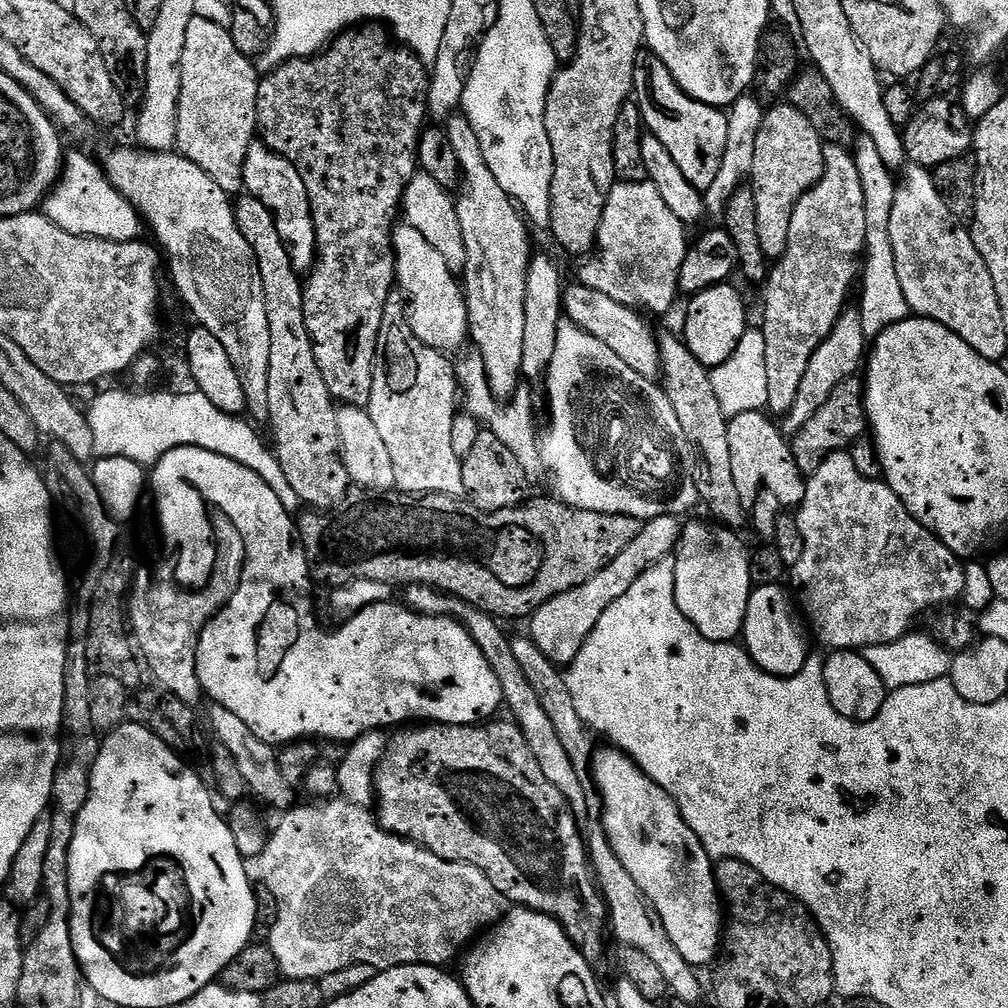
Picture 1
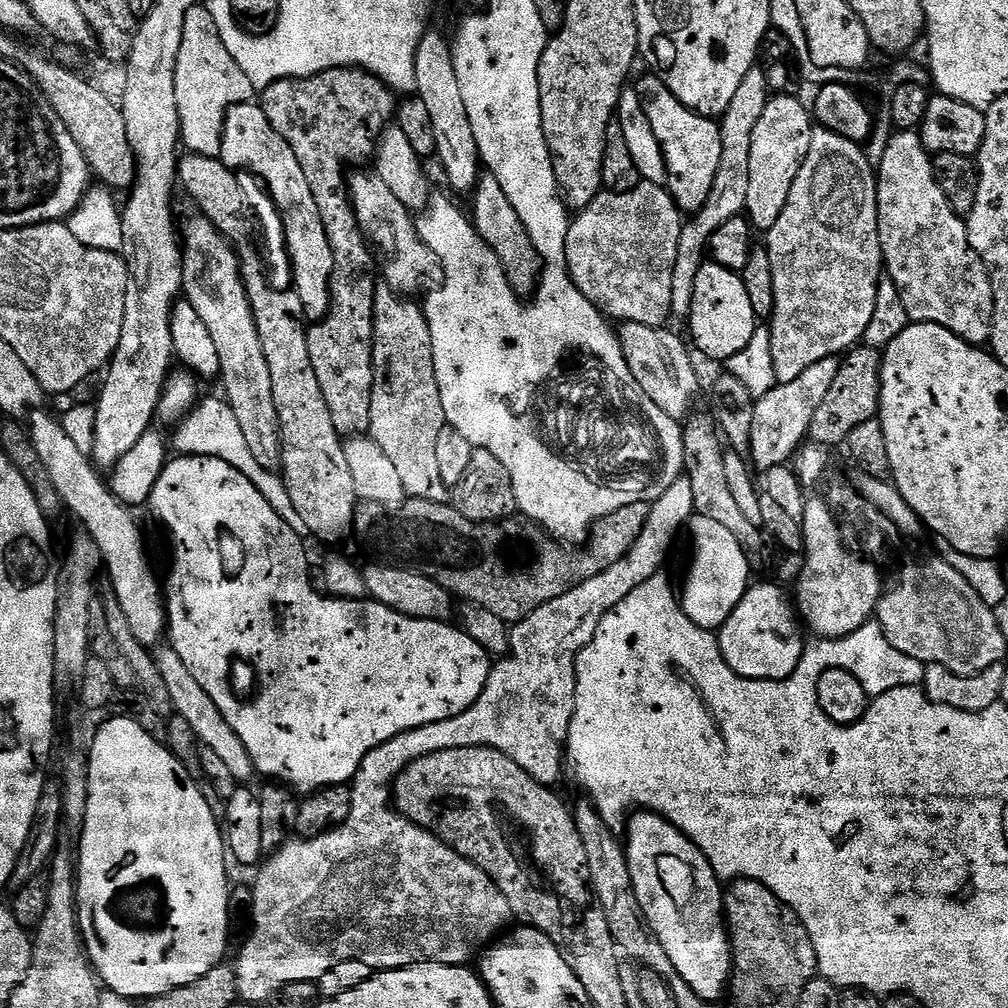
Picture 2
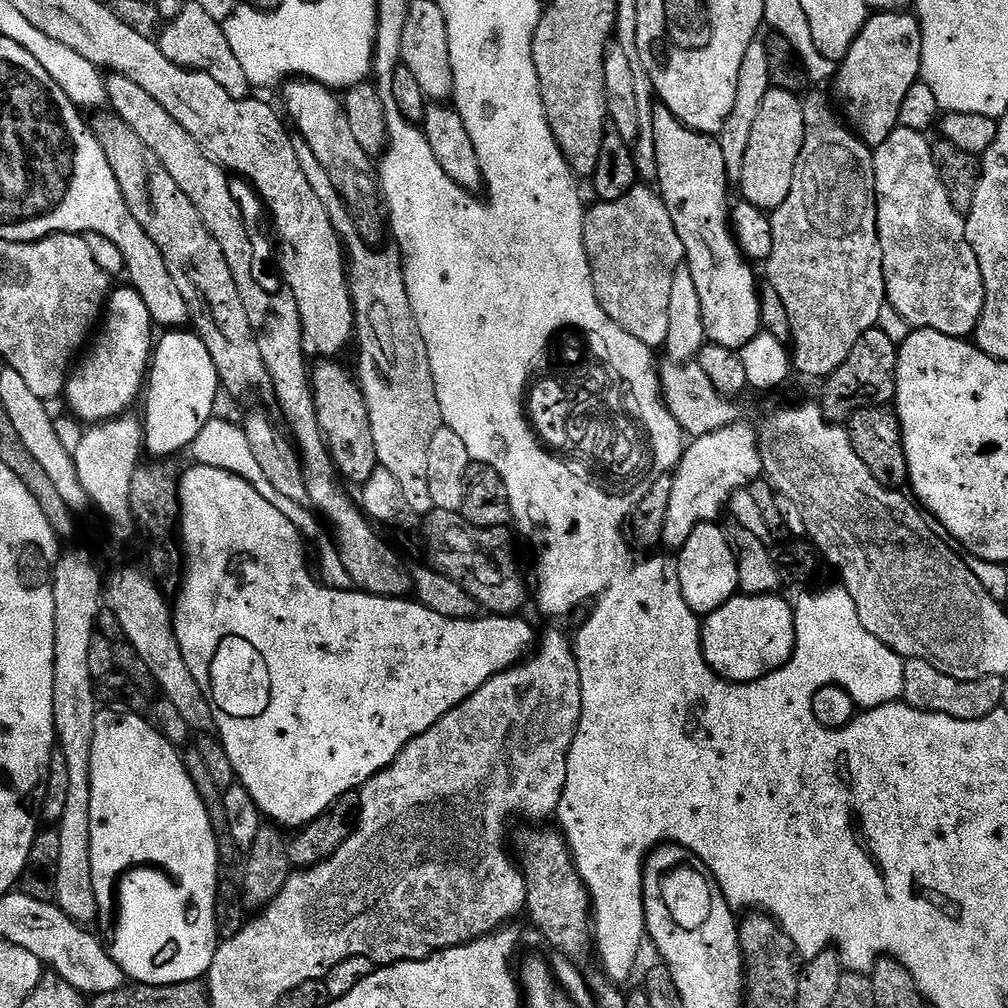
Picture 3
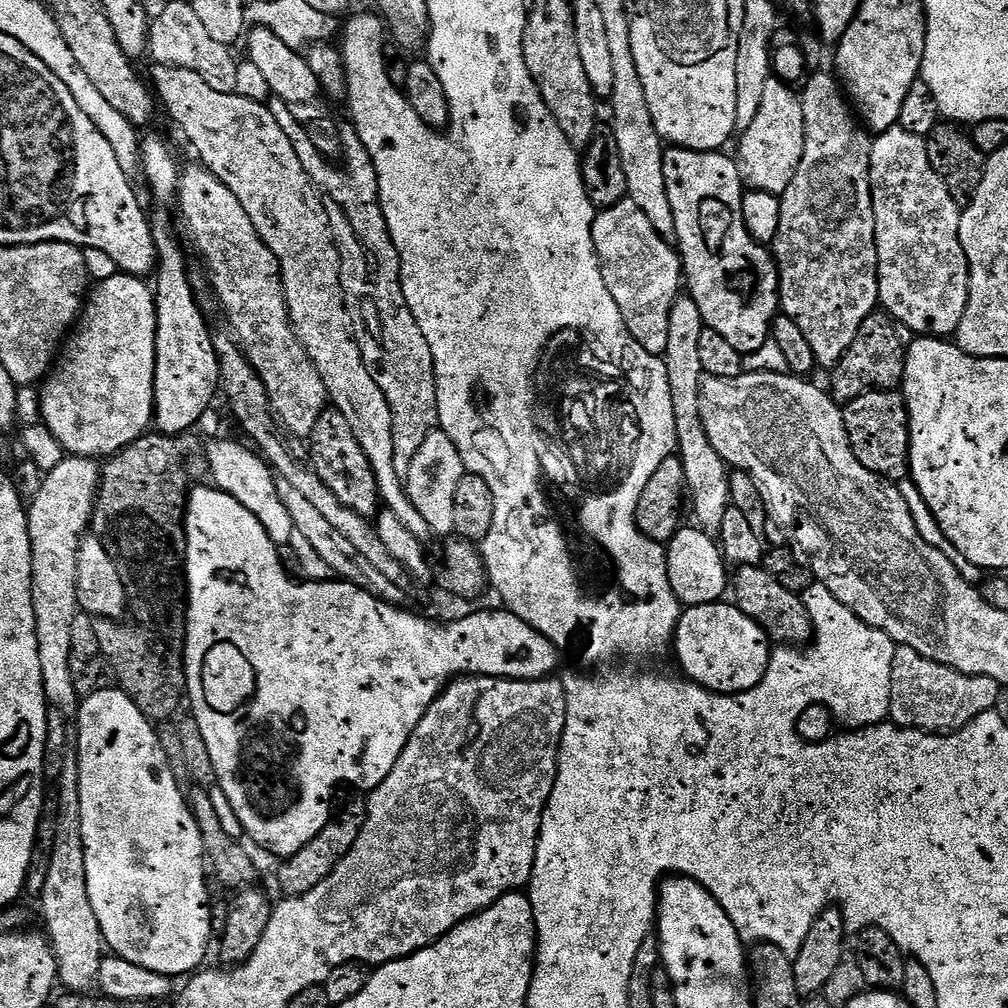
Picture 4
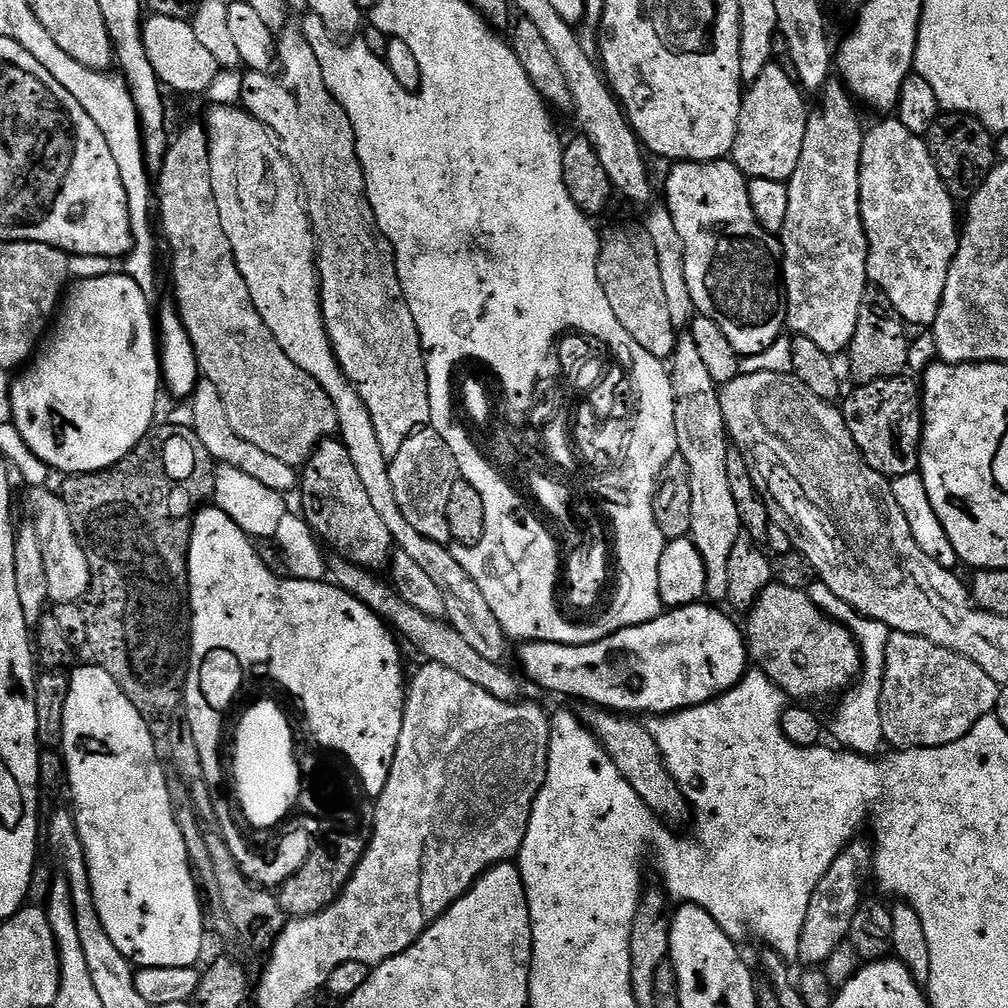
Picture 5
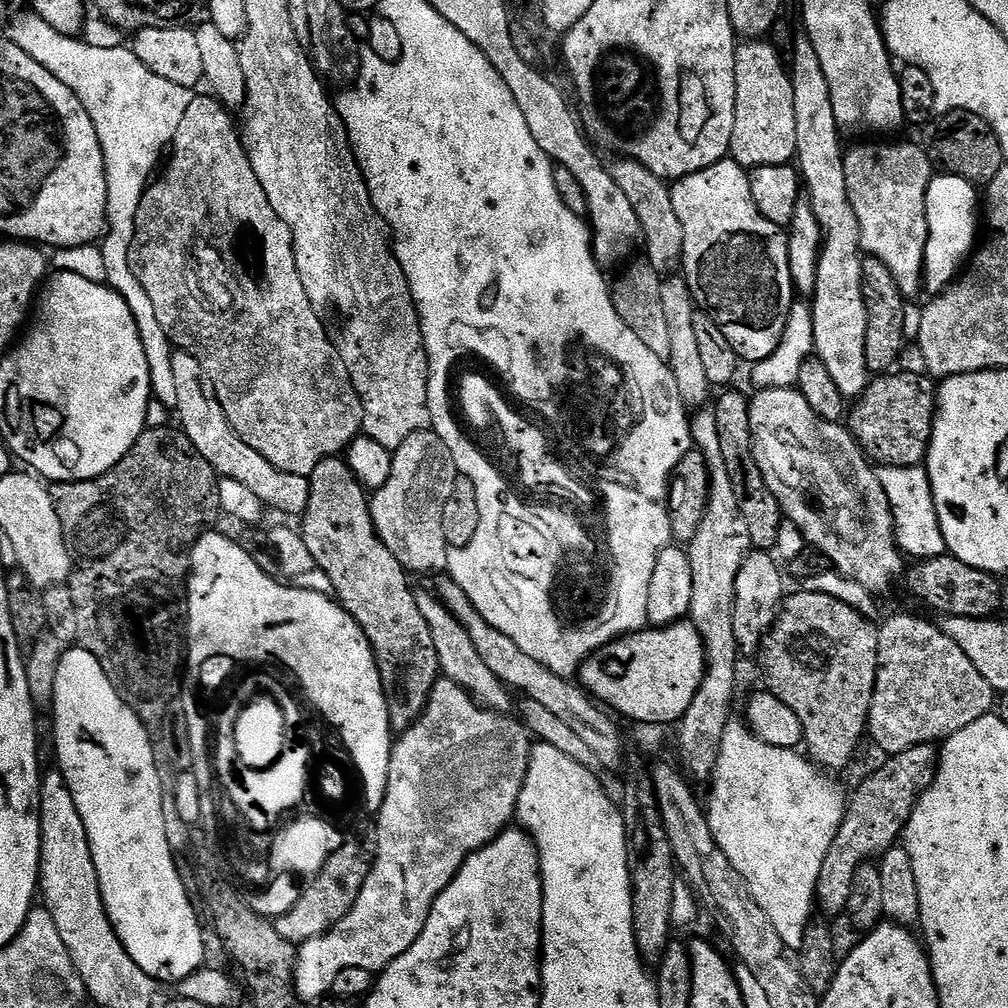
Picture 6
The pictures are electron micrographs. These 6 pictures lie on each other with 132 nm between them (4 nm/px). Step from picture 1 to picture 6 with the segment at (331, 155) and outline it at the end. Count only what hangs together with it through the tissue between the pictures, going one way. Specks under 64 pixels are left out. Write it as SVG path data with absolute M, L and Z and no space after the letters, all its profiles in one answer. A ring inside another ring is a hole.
M339 455L327 456L322 462L318 462L318 466L314 466L308 481L310 502L302 517L304 541L314 557L316 567L330 577L330 582L334 582L335 599L354 618L354 622L358 622L358 626L372 643L372 653L388 703L388 717L393 733L399 734L406 731L424 713L430 690L441 675L438 650L434 650L434 637L430 635L430 626L426 626L426 618L422 618L422 610L418 610L416 592L408 581L409 573L378 538L372 521L369 493L350 470L347 459Z

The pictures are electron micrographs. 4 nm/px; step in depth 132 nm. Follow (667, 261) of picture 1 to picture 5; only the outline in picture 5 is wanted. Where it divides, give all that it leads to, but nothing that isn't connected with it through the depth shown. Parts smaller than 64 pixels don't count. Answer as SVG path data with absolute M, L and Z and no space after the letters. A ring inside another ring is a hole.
M640 226L612 228L603 233L596 273L602 282L602 290L606 290L610 310L614 310L614 318L622 322L626 334L630 334L642 350L654 354L654 358L671 361L678 329L672 325L670 306L666 304L666 289L658 271L658 253L654 250L654 242L650 242L650 234L646 234Z

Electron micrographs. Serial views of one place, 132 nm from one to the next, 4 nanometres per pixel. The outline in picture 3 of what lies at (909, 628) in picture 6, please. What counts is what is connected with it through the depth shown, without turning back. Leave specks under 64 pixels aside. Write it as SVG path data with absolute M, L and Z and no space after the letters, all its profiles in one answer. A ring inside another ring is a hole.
M905 659L903 703L911 708L934 714L946 714L959 720L981 720L997 711L1002 702L1002 690L1006 686L1003 676L987 676L981 680L959 680L939 672L925 660Z

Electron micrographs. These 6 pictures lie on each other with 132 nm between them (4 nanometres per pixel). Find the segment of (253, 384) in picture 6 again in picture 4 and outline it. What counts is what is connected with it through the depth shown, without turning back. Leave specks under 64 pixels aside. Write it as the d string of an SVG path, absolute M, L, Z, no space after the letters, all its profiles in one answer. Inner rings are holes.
M193 162L181 171L176 202L204 259L212 292L232 327L228 327L231 335L264 383L276 420L293 437L311 437L314 422L329 403L328 391L292 331L273 251L262 242L238 198L204 165Z

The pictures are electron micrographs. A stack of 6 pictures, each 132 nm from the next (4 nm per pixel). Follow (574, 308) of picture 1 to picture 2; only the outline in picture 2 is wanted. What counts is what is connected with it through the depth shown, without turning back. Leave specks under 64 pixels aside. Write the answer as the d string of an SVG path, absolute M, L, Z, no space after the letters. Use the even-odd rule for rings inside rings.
M623 322L619 325L618 335L626 366L630 366L630 374L634 374L634 382L642 386L646 398L650 398L663 413L670 414L670 418L680 422L693 411L691 408L695 406L696 395L700 392L700 376L692 365L693 353L686 340L684 345L682 337L668 331L667 327L655 328L641 326L638 322Z

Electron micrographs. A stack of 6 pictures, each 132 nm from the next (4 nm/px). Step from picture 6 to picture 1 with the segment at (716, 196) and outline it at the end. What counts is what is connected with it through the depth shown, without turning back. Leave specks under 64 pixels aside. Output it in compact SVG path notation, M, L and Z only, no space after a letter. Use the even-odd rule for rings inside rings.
M651 54L641 55L634 74L634 100L640 105L645 129L670 150L678 170L700 193L714 182L718 170L722 170L722 154L726 154L726 126L728 117L721 109L690 98L674 82L670 70ZM725 282L707 288L687 301L688 313L684 316L682 339L688 345L690 354L694 354L694 358L698 358L698 362L702 362L709 370L722 366L722 362L731 358L734 350L738 350L738 342L742 342L742 334L750 327L744 300L734 285Z

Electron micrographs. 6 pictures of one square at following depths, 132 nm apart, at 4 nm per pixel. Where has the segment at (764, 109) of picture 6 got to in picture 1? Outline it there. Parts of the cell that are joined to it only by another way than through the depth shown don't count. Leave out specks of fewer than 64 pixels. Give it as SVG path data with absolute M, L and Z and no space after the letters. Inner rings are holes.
M776 102L765 111L762 130L758 130L758 142L754 146L750 185L754 203L758 205L758 238L762 238L762 250L769 261L775 262L783 255L790 238L794 206L822 178L825 147L825 141L802 110L787 102Z

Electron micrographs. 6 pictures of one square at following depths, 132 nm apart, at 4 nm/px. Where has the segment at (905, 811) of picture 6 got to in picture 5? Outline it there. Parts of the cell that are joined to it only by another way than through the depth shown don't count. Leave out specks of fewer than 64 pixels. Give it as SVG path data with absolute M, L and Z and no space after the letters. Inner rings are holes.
M853 839L852 843L844 848L810 898L810 906L806 910L806 922L802 926L802 934L798 942L801 965L823 966L827 964L829 958L848 940L854 914L858 914L862 903L860 891L867 886L868 880L870 884L874 876L873 845L869 841L867 844L866 841L860 839Z

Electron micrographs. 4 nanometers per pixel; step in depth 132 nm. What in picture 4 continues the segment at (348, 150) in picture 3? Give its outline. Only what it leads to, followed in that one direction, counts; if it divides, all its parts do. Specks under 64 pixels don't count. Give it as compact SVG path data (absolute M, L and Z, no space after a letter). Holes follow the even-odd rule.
M253 27L247 33L247 40L247 59L262 70L271 95L277 100L286 102L290 114L294 114L294 118L306 130L310 142L314 142L316 149L325 158L332 158L335 152L337 155L341 151L338 124L337 121L332 121L332 112L328 109L330 107L329 101L320 91L320 83L318 78L314 78L314 70L310 70L307 55L286 46L286 42L282 42L282 38L278 38L278 34L274 34L268 28Z

